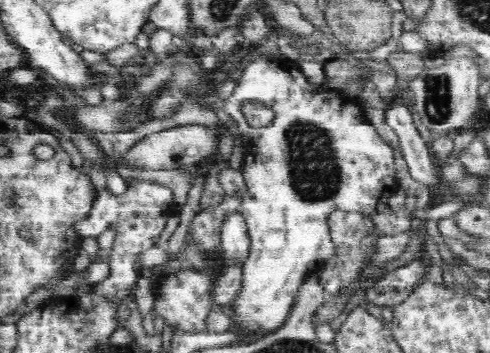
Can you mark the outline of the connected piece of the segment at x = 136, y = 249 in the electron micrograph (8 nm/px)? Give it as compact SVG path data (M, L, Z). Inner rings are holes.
M136 179L129 186L129 190L122 195L111 193L107 187L97 191L89 214L81 222L76 223L76 231L83 238L93 236L97 238L112 227L116 234L111 247L112 251L107 259L110 266L109 276L93 284L91 291L102 295L108 292L132 290L132 287L136 287L135 284L139 278L138 271L136 271L138 255L156 245L160 233L166 227L166 219L170 215L180 214L180 208L174 203L174 195L170 187L152 183L152 181Z

